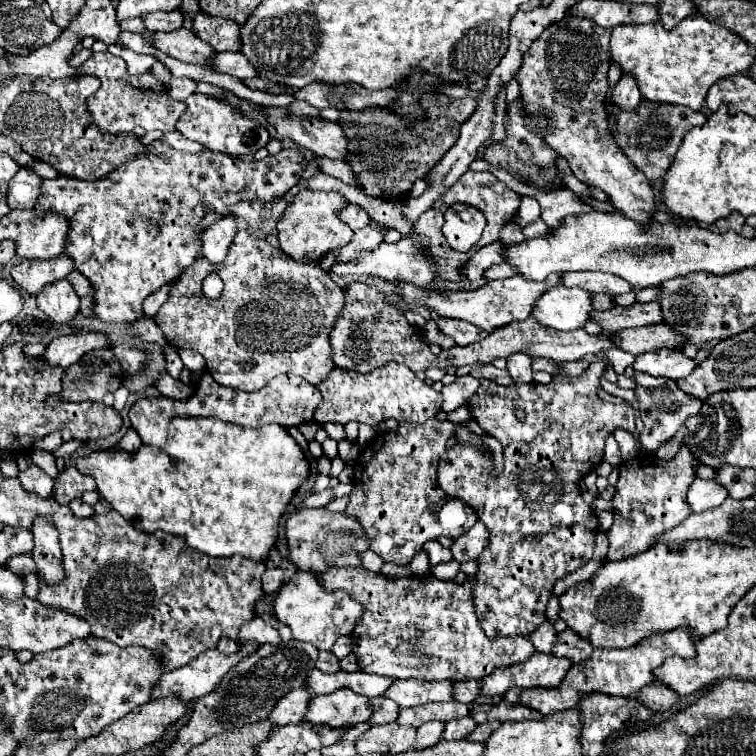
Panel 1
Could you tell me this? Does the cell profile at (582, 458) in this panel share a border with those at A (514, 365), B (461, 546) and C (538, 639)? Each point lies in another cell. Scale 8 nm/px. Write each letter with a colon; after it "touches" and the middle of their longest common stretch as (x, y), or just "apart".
A: touches (523, 383)
B: touches (490, 536)
C: touches (537, 627)

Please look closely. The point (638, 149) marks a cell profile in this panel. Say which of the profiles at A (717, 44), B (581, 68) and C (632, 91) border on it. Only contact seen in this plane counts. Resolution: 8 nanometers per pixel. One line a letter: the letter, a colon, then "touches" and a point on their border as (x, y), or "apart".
A: touches (662, 102)
B: touches (618, 144)
C: touches (627, 110)

